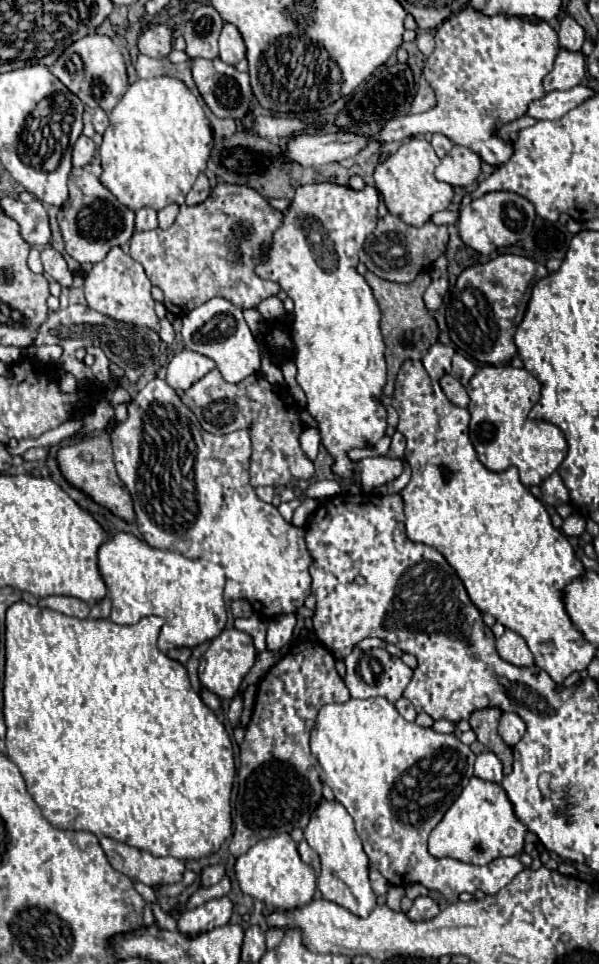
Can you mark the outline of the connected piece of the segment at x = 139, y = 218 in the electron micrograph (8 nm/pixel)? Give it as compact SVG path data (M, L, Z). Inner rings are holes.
M140 208L136 212L136 230L154 230L158 228L158 218L156 218L154 208Z

